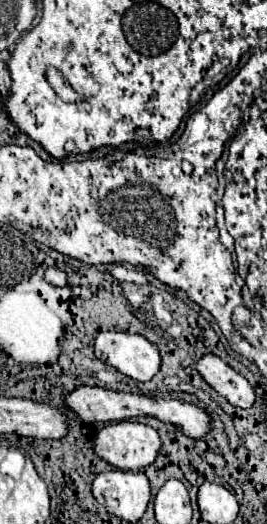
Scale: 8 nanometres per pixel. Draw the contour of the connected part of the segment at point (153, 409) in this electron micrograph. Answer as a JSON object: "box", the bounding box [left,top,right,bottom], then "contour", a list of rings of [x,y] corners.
{"box":[67,387,211,441],"contour":[[[79,387],[67,395],[67,405],[79,415],[79,419],[87,423],[115,423],[115,421],[135,419],[135,417],[155,417],[163,423],[175,425],[183,435],[195,441],[201,441],[211,433],[211,417],[199,405],[187,403],[183,399],[161,399],[161,397],[149,397],[139,393],[121,393],[121,391],[103,389],[103,387]]]}

